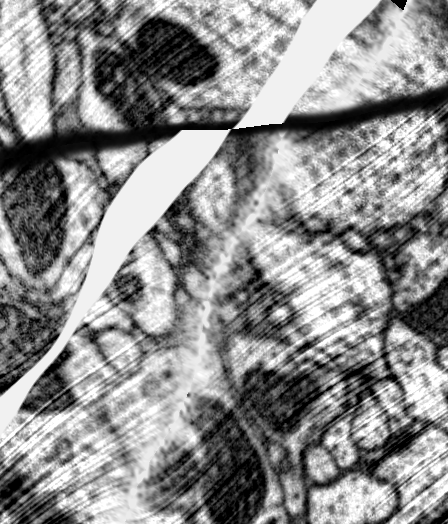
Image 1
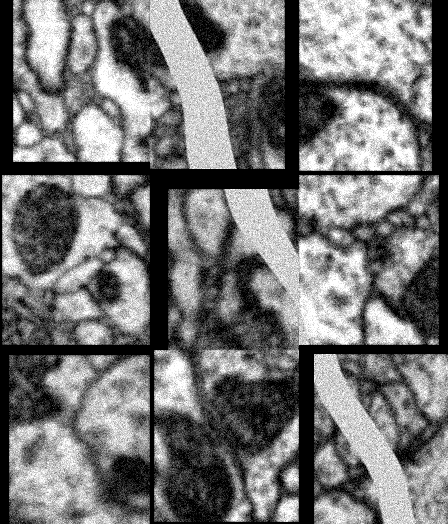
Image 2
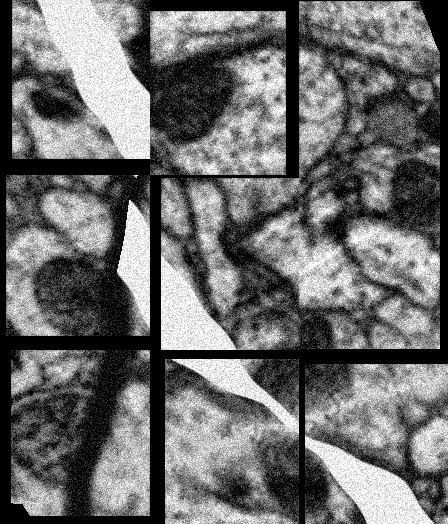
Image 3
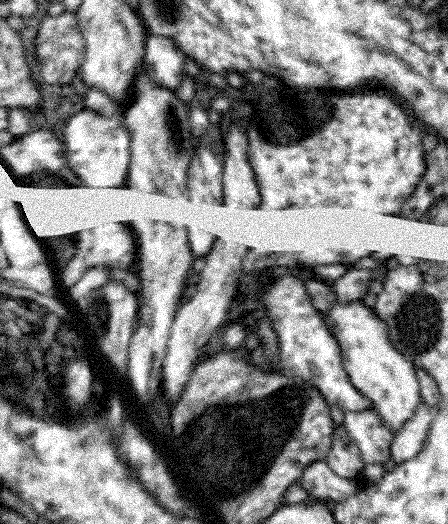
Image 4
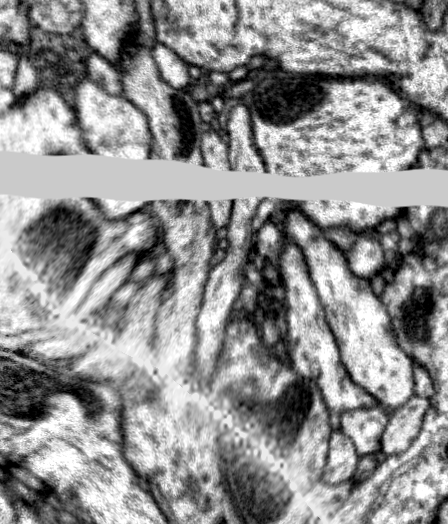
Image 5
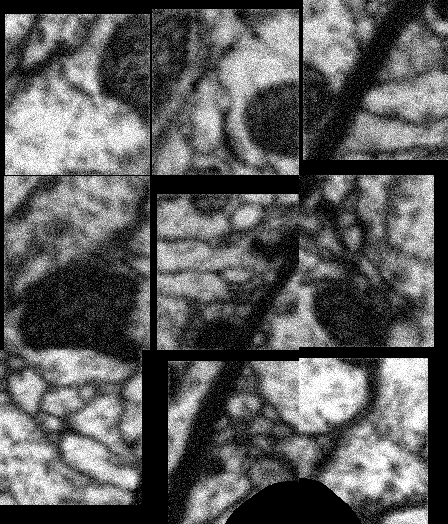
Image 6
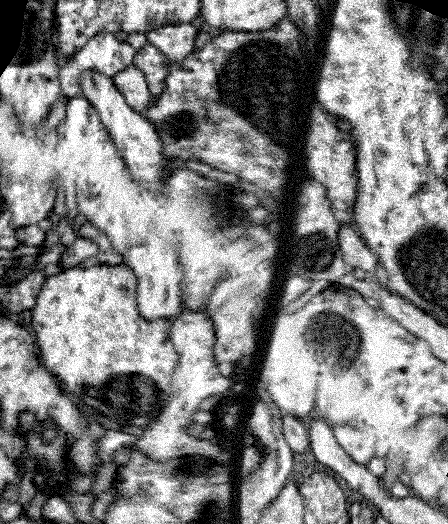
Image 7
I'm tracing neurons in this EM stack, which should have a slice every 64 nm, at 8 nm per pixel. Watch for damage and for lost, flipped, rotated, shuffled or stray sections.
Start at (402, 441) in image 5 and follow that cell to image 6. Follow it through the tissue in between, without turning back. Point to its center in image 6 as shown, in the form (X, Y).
(91, 458)

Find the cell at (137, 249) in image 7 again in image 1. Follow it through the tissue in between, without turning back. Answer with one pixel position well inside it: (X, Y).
(413, 359)

